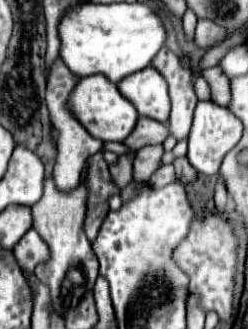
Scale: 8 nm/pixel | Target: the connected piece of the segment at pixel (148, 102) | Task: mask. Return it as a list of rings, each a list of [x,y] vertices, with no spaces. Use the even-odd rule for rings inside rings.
[[[146,67],[142,71],[136,71],[120,79],[116,87],[136,107],[138,115],[150,117],[162,123],[168,121],[170,117],[168,87],[164,77],[154,67]]]

